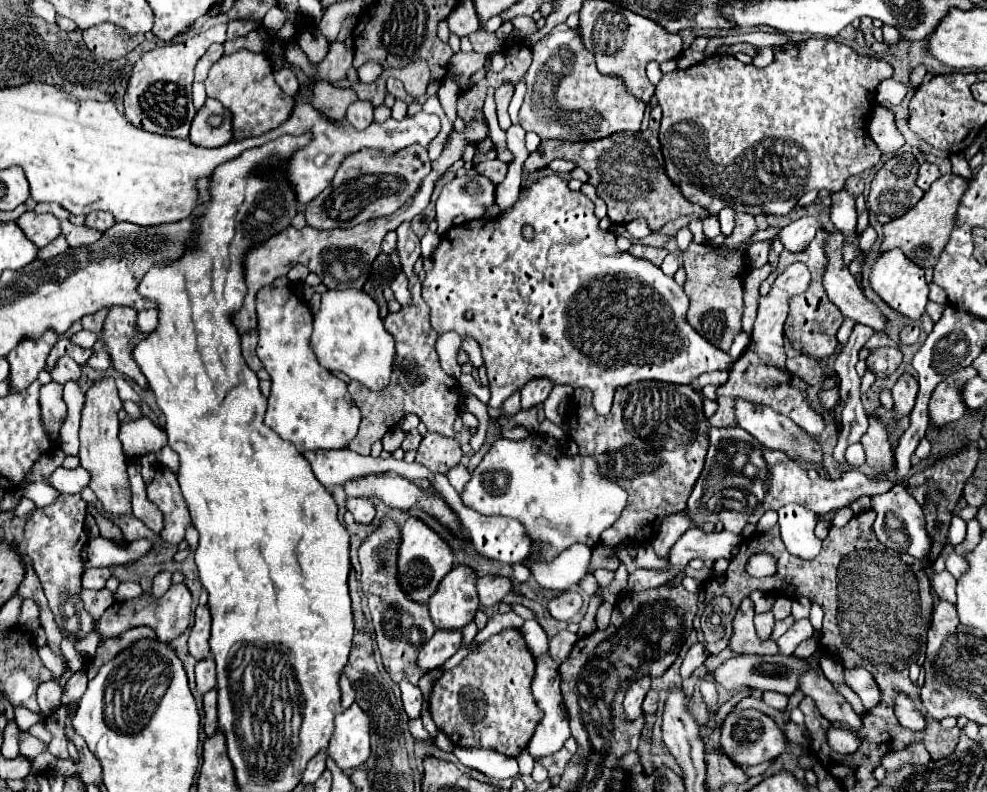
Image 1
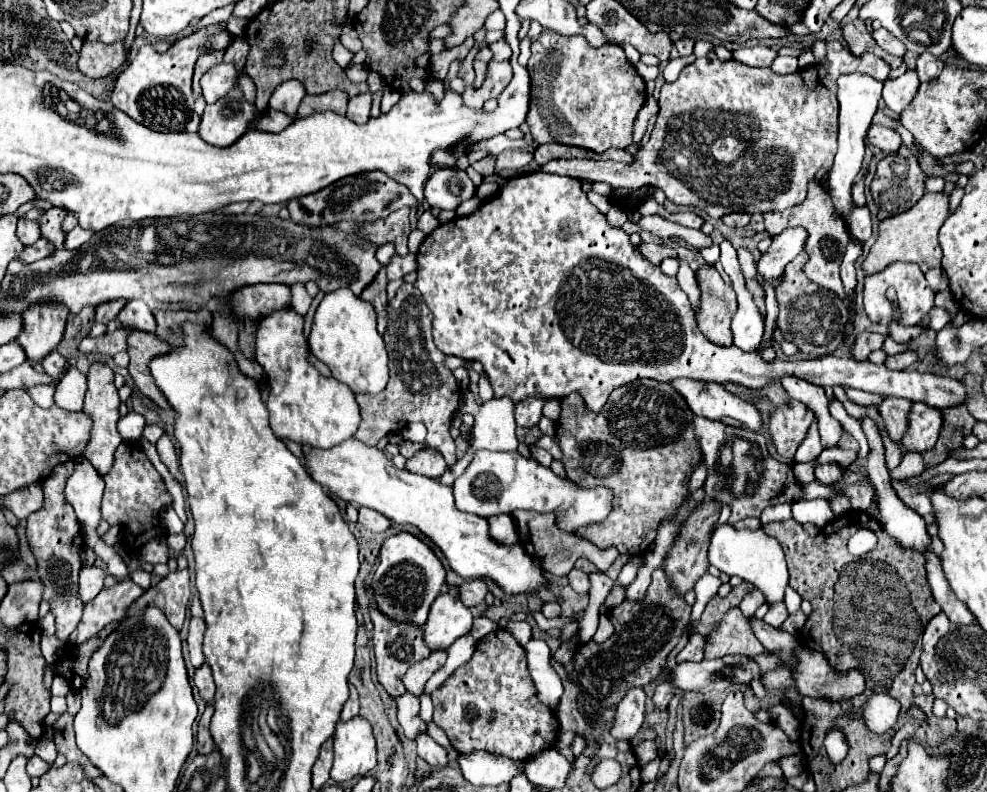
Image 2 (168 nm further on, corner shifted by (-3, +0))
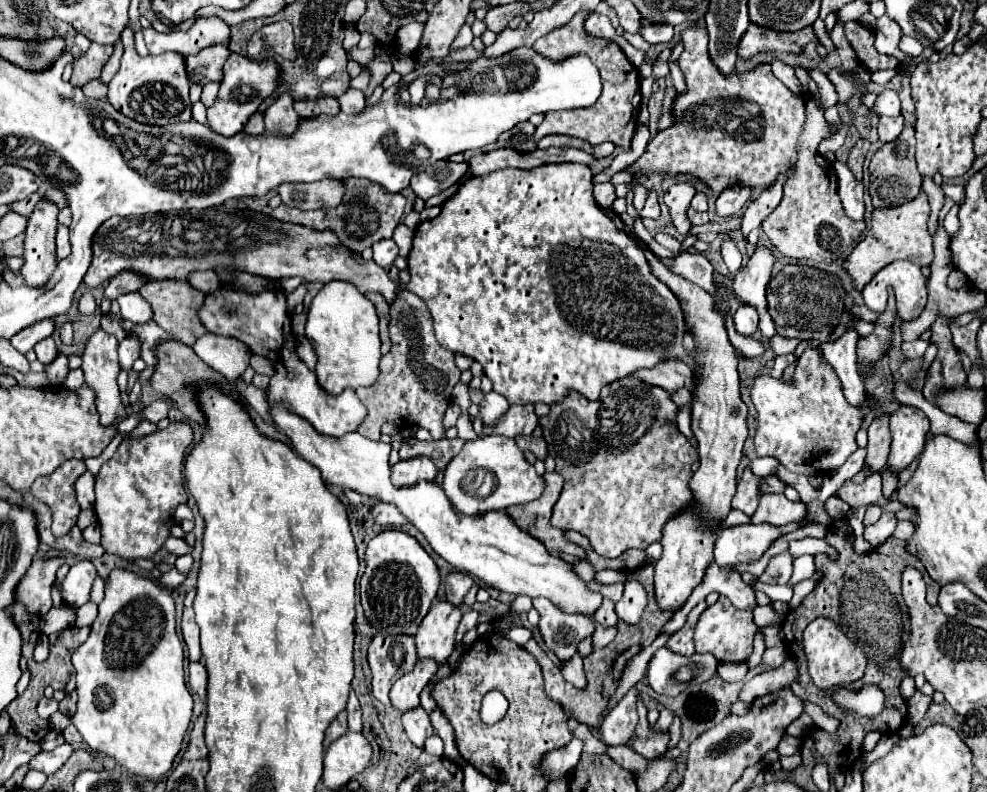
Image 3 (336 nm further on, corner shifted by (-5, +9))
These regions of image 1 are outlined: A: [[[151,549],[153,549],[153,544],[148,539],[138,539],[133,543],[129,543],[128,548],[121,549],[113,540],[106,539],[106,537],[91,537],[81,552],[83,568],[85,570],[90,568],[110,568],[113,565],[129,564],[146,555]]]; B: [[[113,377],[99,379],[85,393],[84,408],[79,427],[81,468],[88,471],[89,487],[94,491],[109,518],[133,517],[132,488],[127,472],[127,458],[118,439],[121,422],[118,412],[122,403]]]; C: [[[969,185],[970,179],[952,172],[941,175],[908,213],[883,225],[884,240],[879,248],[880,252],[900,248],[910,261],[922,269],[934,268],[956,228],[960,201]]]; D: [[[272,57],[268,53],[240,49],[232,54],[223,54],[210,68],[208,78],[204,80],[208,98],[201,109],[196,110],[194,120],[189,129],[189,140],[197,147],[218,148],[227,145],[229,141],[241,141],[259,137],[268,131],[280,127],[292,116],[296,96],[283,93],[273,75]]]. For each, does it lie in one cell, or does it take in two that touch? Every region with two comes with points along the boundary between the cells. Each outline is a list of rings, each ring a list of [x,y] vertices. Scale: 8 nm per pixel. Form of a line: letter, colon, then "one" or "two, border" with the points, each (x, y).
A: one
B: one
C: one
D: two, border (208, 98), (215, 98), (229, 112), (233, 139)

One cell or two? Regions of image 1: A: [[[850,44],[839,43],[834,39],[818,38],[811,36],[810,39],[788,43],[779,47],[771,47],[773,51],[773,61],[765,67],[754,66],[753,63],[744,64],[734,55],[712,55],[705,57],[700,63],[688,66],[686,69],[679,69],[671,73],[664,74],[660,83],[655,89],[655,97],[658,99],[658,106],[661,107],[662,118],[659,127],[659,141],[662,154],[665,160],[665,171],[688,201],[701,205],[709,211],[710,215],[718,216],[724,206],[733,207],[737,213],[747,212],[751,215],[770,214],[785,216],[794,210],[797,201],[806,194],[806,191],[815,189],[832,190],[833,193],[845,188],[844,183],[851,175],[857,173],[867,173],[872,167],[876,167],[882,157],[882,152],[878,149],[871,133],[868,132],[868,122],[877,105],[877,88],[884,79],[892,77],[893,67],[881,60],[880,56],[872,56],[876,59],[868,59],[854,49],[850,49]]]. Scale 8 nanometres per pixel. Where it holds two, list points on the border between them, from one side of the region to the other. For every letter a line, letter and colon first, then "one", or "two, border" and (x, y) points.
A: one

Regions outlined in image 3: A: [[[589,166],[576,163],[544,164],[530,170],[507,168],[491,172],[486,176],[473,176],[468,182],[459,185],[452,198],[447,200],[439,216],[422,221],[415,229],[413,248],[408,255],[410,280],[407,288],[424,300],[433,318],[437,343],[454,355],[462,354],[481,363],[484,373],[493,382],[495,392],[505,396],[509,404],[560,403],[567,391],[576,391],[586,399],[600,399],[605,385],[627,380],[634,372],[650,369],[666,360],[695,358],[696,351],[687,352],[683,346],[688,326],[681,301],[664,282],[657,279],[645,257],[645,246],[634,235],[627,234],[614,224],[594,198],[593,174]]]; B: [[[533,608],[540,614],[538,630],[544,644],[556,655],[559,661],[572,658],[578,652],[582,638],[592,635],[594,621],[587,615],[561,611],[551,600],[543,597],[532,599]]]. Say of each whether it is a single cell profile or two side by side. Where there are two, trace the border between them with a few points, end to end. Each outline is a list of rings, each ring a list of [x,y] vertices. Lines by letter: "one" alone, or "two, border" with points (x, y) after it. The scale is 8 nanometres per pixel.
A: one
B: one

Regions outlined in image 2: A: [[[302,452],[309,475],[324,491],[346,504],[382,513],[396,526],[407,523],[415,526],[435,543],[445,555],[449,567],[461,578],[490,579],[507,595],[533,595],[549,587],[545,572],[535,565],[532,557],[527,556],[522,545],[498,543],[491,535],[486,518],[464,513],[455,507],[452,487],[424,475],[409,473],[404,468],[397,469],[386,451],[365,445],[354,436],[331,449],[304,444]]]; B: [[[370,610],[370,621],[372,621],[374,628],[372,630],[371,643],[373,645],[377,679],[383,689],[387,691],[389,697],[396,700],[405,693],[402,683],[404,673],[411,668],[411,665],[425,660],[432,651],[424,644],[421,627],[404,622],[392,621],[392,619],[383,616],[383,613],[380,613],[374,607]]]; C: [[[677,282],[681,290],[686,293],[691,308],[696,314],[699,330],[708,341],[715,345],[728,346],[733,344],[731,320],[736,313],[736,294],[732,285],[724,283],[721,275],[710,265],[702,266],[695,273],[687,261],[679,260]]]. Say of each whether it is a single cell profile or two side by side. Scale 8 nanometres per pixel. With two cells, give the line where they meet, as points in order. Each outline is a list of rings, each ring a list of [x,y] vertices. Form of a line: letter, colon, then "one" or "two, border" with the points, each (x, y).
A: one
B: one
C: two, border (696, 273), (695, 277), (700, 291), (700, 301), (695, 313)

